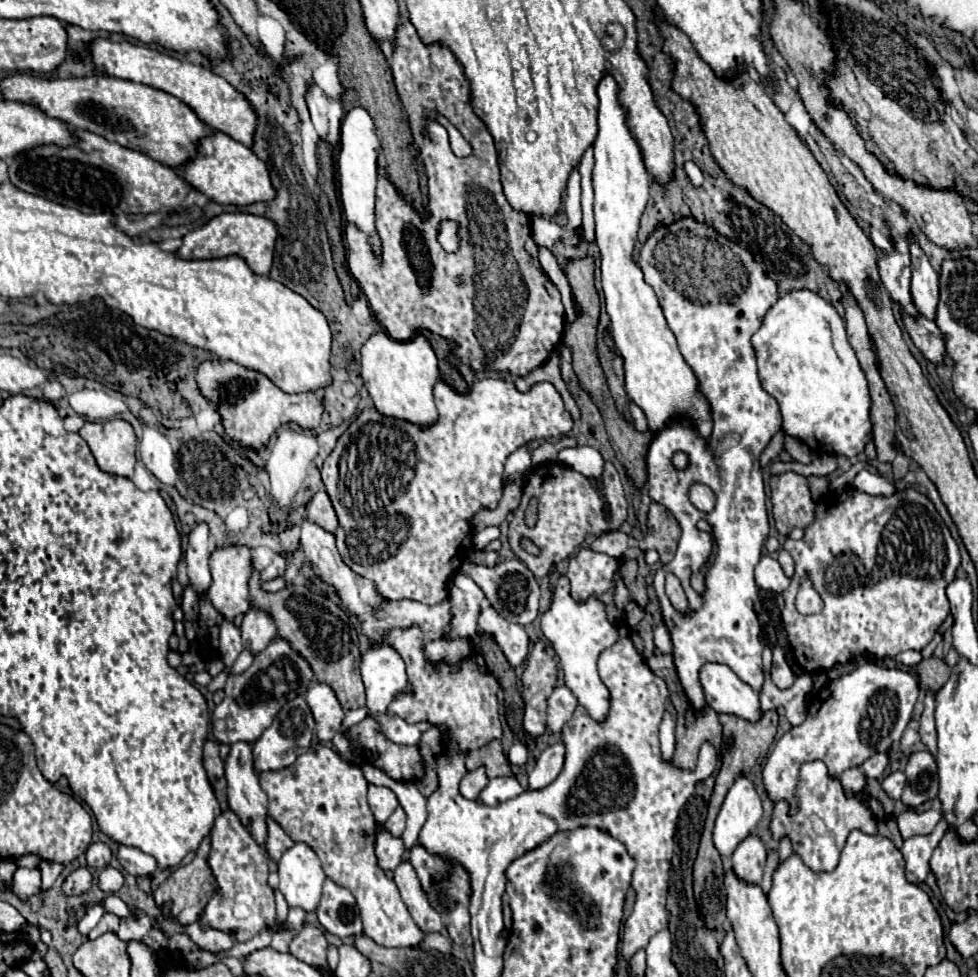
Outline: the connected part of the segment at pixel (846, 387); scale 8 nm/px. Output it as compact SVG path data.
M809 289L787 293L769 309L761 329L751 341L757 353L761 385L781 407L783 431L795 439L801 439L813 453L843 455L849 459L863 453L865 445L873 439L871 397L865 373L847 341L845 323L835 307Z

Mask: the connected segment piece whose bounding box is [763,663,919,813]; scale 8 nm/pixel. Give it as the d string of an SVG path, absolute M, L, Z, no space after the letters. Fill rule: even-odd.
M865 663L831 681L827 689L829 697L821 703L821 707L815 713L809 713L805 723L793 727L777 741L763 767L763 781L771 799L787 799L791 803L791 813L797 811L795 787L801 763L823 759L829 775L839 777L845 769L859 767L867 757L885 753L901 739L919 695L915 675L901 669L883 669L875 663Z

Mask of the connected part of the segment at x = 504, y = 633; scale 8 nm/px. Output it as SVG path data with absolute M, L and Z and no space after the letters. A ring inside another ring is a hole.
M485 607L479 615L479 629L483 633L489 633L497 641L513 667L521 667L525 663L531 641L521 625L509 623L493 607Z

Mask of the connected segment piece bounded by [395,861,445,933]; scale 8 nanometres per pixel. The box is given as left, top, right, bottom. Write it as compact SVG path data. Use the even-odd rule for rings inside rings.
M409 861L401 863L395 869L395 883L397 883L401 899L407 905L407 911L413 917L413 921L417 923L417 927L421 927L421 931L425 931L425 933L443 931L443 927L445 927L443 917L429 905L427 895L421 889L421 883Z

